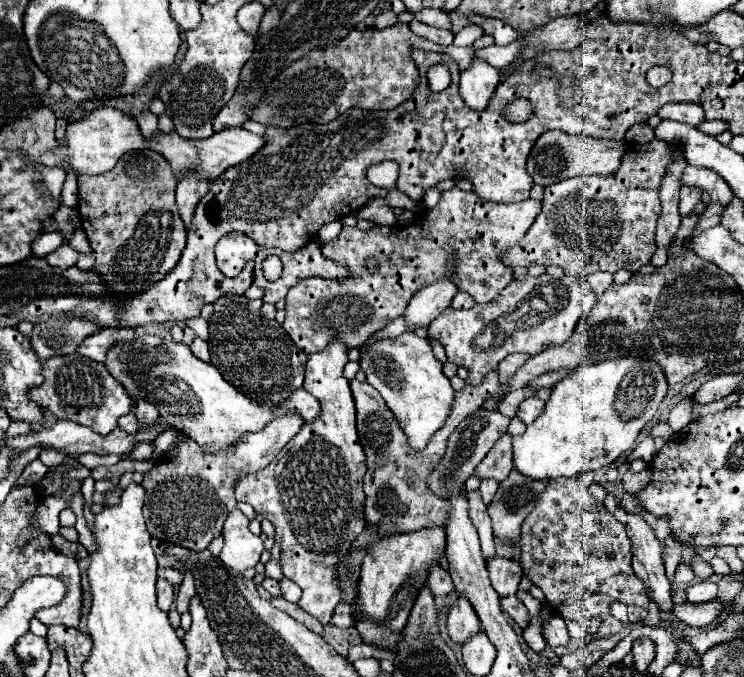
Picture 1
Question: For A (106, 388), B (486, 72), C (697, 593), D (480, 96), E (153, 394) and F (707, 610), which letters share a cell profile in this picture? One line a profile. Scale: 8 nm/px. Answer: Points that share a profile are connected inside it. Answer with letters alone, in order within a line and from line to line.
A
B D
C
E
F

